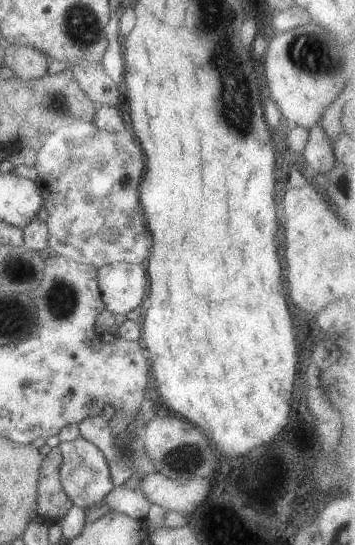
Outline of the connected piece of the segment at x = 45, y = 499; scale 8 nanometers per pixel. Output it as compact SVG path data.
M54 447L43 459L38 480L36 511L49 524L60 522L73 506L60 481L62 452Z

